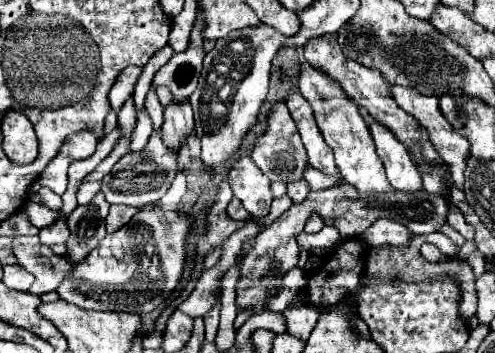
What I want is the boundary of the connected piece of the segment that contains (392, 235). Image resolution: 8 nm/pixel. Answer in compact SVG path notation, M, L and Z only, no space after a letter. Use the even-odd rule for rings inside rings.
M381 218L361 234L361 240L367 246L379 246L379 244L409 246L411 240L413 240L413 234L401 222L393 222L393 220Z

